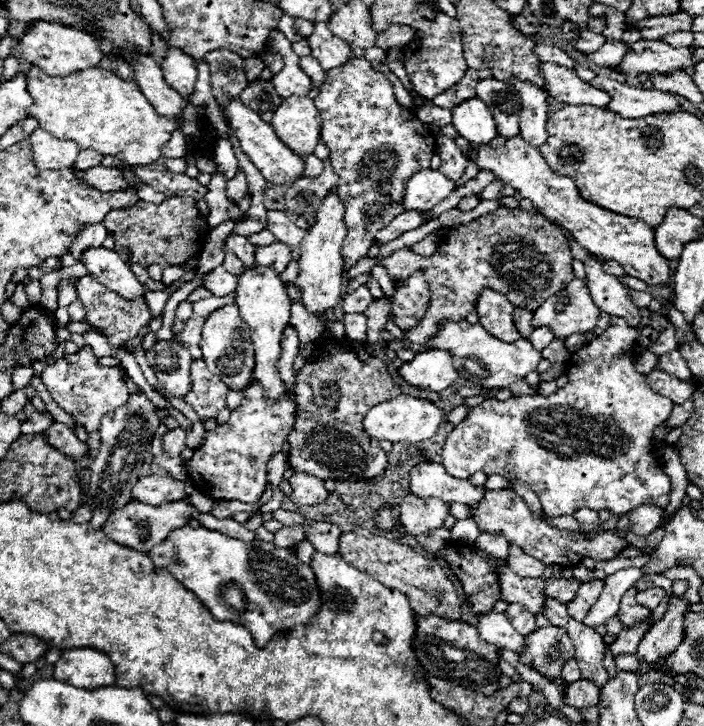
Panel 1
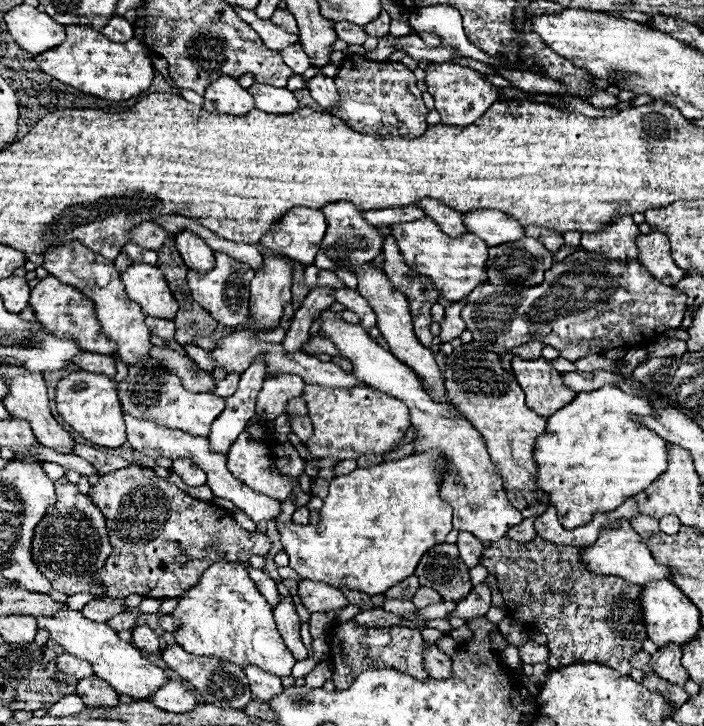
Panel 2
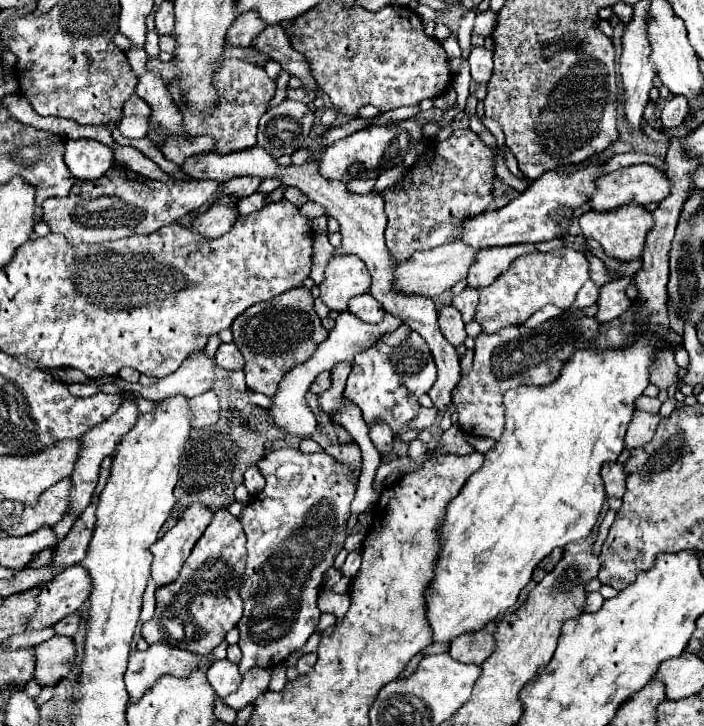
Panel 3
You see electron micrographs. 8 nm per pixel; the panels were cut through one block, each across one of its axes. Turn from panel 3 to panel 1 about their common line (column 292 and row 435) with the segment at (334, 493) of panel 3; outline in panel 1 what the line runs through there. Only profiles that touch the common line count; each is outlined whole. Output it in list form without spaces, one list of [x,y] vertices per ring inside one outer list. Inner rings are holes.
[[[640,308],[640,324],[634,328],[624,318],[610,316],[610,326],[584,348],[570,354],[566,362],[568,384],[552,396],[512,396],[508,400],[488,398],[468,410],[468,416],[450,432],[442,450],[444,468],[456,478],[470,478],[474,472],[500,474],[510,482],[526,482],[540,498],[544,516],[570,516],[580,508],[610,510],[624,516],[638,506],[652,504],[666,508],[670,502],[670,478],[662,472],[652,452],[652,432],[672,412],[672,402],[652,392],[646,376],[634,368],[634,346],[642,328],[650,326],[650,308]]]

